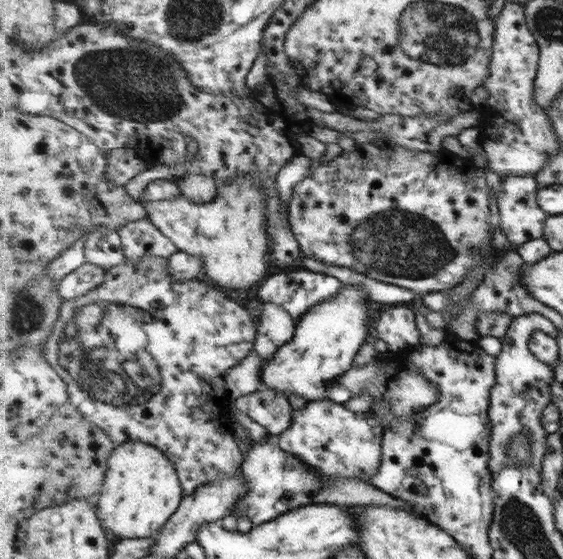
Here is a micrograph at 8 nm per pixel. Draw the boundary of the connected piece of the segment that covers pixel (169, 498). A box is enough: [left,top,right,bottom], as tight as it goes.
[98,441,186,540]

